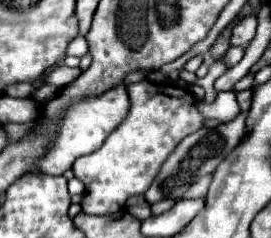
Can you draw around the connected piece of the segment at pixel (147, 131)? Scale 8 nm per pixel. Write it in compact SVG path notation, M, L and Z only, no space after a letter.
M149 80L131 84L127 90L131 98L127 118L107 136L99 150L81 156L77 164L73 164L75 176L85 184L85 194L81 200L81 208L85 214L99 216L123 210L125 200L129 196L143 194L151 186L165 158L185 136L199 130L205 118L227 122L241 112L235 92L219 92L217 100L213 104L207 104L205 100L197 100L185 88L171 84L153 84Z

